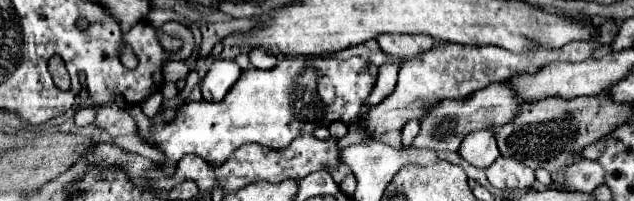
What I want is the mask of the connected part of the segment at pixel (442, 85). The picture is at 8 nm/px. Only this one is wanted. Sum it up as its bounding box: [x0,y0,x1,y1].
[361,18,601,134]

